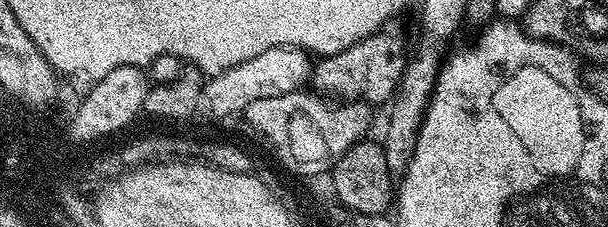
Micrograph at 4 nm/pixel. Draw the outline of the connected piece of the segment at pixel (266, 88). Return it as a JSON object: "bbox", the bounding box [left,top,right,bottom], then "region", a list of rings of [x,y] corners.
{"bbox":[200,45,312,119],"region":[[[284,45],[264,49],[254,59],[245,60],[225,72],[208,78],[202,86],[200,112],[219,119],[231,113],[244,112],[246,106],[258,99],[296,93],[302,90],[312,78],[312,68],[312,58],[304,49]]]}

